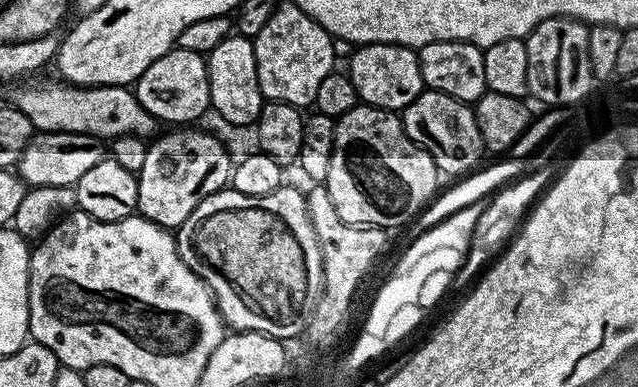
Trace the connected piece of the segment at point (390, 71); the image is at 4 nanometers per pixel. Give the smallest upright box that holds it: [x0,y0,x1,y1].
[349,43,424,111]

